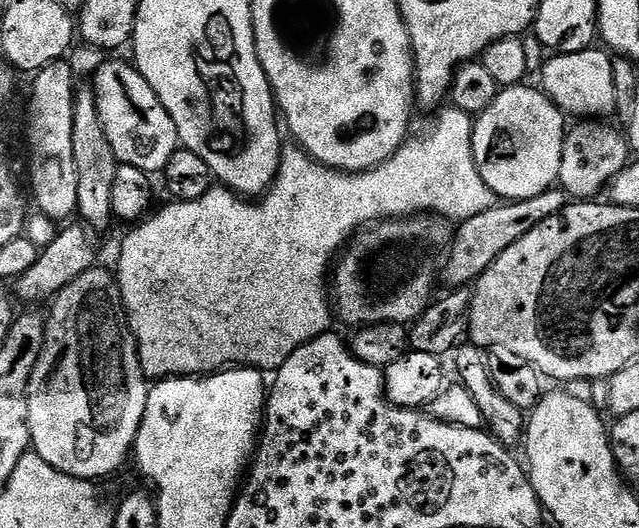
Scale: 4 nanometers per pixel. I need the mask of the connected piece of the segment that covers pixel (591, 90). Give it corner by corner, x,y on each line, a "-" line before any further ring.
590,47
583,52
571,52
554,54
550,56
542,66
539,80
542,81
542,90
562,110
563,113
578,117
603,117
605,113
611,113
615,101
615,85
613,85
612,56
606,50
599,50
598,47

